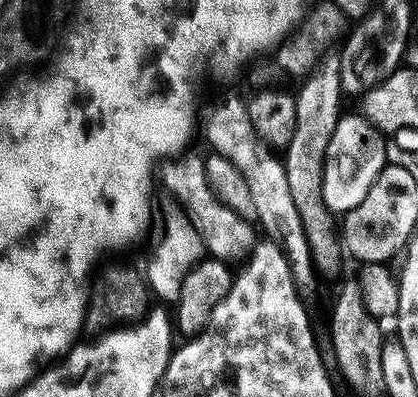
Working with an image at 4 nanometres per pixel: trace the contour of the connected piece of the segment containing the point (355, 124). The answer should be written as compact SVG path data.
M339 116L336 131L326 147L322 163L322 199L327 209L335 215L344 215L368 195L368 187L376 183L382 168L386 166L387 142L383 134L375 131L361 116Z

